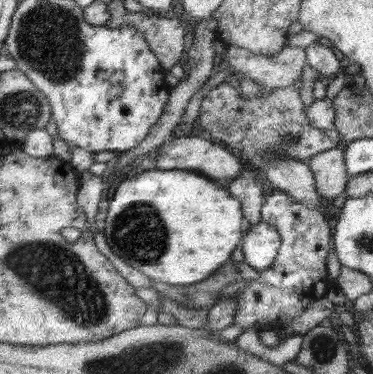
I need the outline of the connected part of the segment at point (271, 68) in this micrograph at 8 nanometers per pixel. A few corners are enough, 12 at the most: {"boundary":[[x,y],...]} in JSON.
{"boundary":[[226,47],[233,73],[266,89],[293,84],[304,67],[302,47],[271,56]]}

